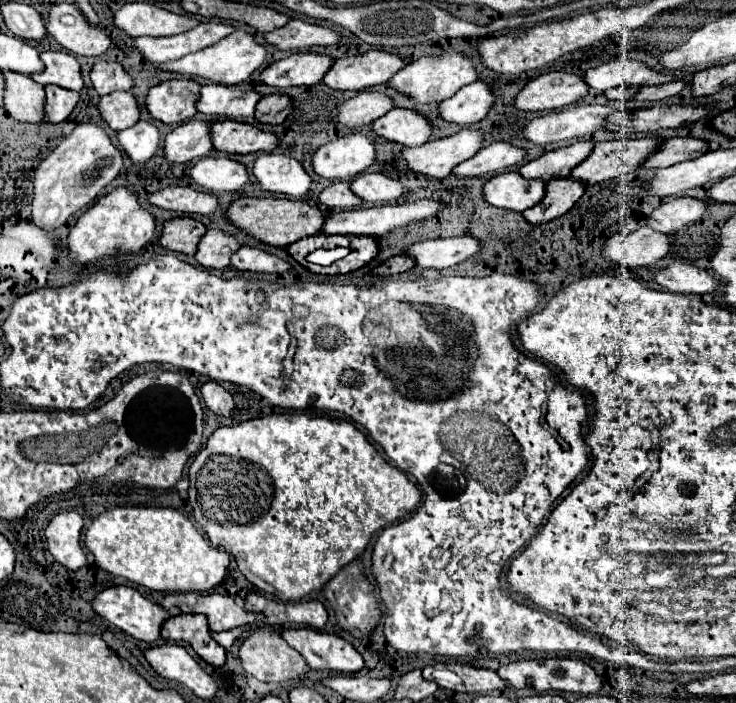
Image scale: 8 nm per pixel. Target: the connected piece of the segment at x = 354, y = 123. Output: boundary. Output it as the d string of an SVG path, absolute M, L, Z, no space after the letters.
M363 90L339 106L337 120L347 128L361 128L363 124L375 122L379 116L385 116L393 108L395 104L385 92Z

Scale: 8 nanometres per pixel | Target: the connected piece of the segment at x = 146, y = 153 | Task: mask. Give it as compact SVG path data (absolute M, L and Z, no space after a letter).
M139 120L135 126L119 132L119 146L129 154L133 162L147 162L159 146L159 130L155 124Z

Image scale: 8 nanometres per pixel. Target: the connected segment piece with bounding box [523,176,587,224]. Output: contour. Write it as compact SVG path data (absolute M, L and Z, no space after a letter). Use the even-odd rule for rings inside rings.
M571 176L549 180L547 190L545 190L545 198L541 200L541 204L525 210L523 216L531 224L543 224L553 218L559 218L575 206L575 202L583 196L585 186L587 184L581 184L579 180L573 180Z

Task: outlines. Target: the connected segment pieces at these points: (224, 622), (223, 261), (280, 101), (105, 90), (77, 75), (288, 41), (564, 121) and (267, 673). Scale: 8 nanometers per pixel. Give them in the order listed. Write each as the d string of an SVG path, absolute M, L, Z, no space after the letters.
M167 594L161 602L163 608L177 606L181 612L191 614L203 614L209 618L211 632L225 632L237 626L247 624L247 612L245 608L237 606L235 600L227 594Z
M207 230L205 236L199 242L199 250L195 254L197 262L205 268L223 270L231 266L231 256L241 248L243 244L229 232L223 230Z
M283 94L263 96L257 104L255 118L265 124L281 124L293 112L293 100Z
M97 62L91 70L91 82L99 96L111 94L115 90L129 90L133 86L131 76L119 62Z
M47 50L39 54L45 70L39 72L37 76L33 76L35 82L47 86L47 84L55 84L67 90L75 90L81 92L83 88L83 80L81 80L81 68L79 62L75 60L75 56L67 54L67 52L55 52L55 50Z
M291 20L287 26L277 28L265 34L267 42L279 50L293 50L293 48L309 48L309 46L329 46L339 44L341 34L325 24L311 24L305 20Z
M577 104L567 110L551 112L535 118L523 132L533 144L551 144L571 138L591 138L597 130L605 128L605 118L615 112L613 106Z
M275 630L253 632L239 650L247 674L261 682L287 682L305 670L303 656L293 650Z

